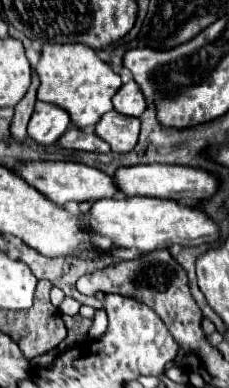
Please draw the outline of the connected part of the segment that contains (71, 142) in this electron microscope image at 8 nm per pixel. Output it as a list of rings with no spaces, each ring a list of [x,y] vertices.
[[[73,125],[61,135],[59,145],[65,149],[77,149],[77,151],[95,151],[95,153],[111,151],[109,143],[105,143],[101,137],[97,137],[97,133],[93,129],[77,129]]]

